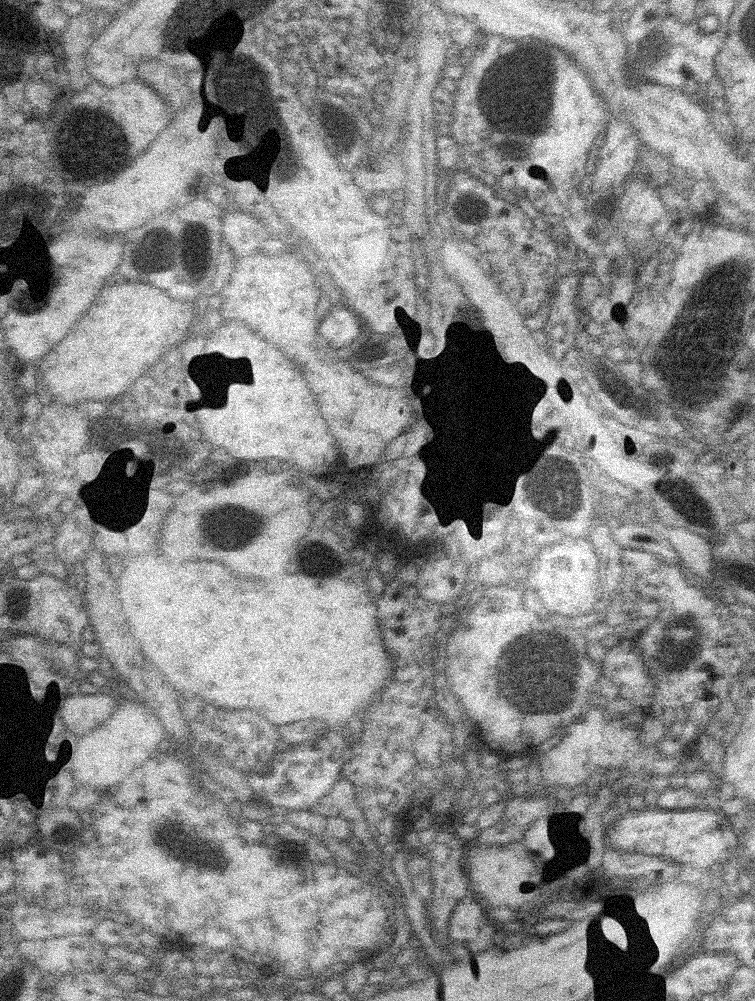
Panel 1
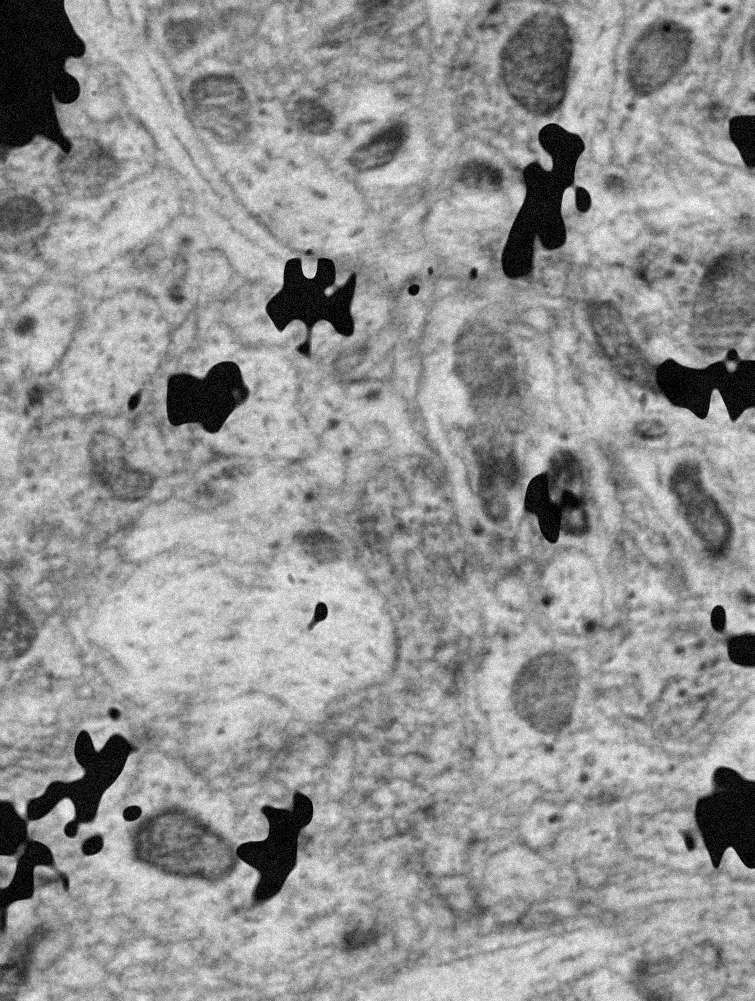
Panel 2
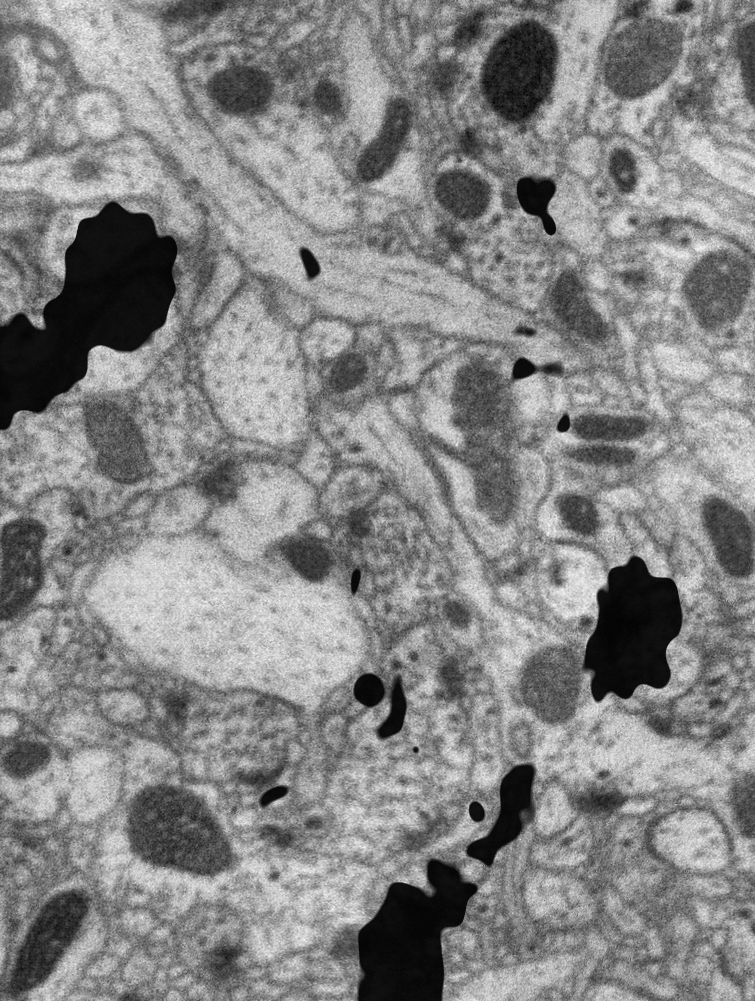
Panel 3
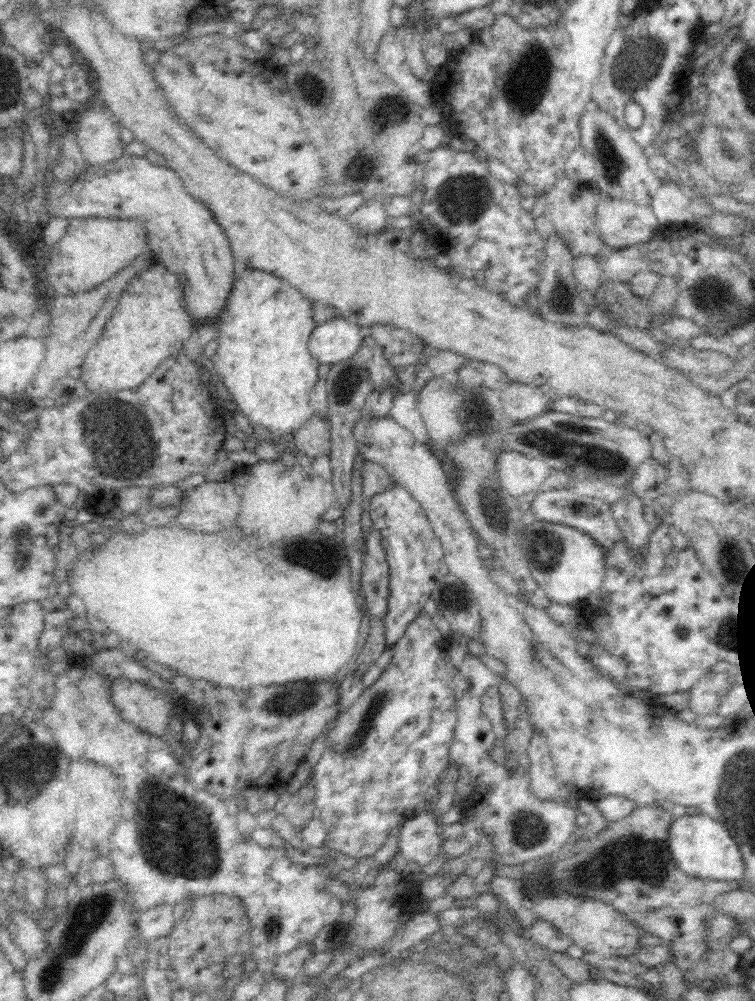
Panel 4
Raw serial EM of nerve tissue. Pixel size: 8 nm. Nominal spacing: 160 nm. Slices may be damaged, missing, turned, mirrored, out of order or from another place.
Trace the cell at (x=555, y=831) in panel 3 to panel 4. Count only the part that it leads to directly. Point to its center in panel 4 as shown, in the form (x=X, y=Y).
(x=542, y=782)

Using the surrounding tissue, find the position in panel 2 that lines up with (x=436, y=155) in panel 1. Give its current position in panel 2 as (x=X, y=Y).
(x=448, y=126)

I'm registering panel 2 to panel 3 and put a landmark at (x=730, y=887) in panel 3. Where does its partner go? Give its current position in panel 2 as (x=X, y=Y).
(x=729, y=890)

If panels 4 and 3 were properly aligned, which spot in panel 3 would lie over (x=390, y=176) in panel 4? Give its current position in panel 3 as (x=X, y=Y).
(x=392, y=173)

